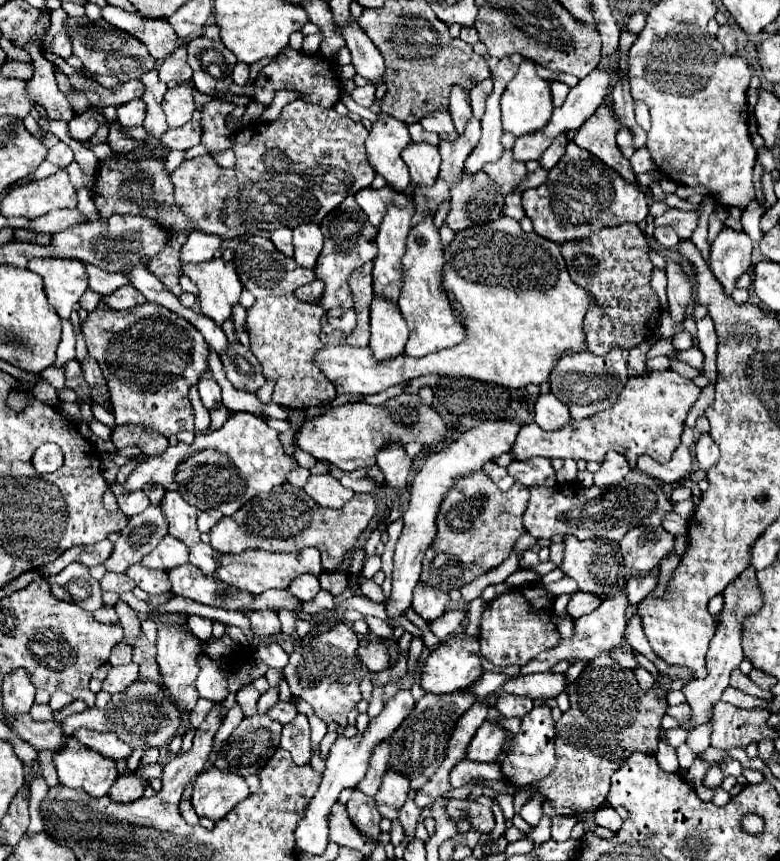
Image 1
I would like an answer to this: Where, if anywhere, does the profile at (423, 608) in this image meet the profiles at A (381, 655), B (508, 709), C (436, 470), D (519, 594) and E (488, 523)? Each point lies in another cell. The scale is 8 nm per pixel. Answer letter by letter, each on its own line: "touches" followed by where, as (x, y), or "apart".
A: apart
B: apart
C: touches (412, 594)
D: apart
E: touches (433, 587)

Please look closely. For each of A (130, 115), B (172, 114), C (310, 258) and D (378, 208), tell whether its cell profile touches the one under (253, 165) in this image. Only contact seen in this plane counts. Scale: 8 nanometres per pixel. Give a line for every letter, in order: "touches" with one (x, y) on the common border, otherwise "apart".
A: apart
B: apart
C: touches (306, 222)
D: touches (362, 189)

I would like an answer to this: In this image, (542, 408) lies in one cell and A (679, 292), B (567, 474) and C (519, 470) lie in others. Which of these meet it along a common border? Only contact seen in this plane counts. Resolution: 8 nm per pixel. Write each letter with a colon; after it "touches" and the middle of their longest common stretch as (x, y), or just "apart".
A: apart
B: apart
C: apart

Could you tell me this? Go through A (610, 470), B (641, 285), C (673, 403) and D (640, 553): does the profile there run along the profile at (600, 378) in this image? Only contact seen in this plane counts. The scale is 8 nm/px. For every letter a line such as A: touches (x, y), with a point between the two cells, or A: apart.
A: apart
B: touches (608, 351)
C: touches (607, 408)
D: apart

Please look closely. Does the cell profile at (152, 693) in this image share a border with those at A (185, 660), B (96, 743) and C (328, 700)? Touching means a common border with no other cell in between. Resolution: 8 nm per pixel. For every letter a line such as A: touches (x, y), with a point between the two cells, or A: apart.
A: touches (171, 698)
B: touches (106, 732)
C: apart

